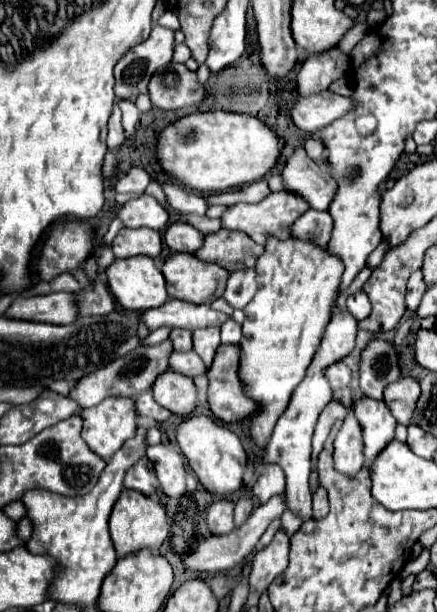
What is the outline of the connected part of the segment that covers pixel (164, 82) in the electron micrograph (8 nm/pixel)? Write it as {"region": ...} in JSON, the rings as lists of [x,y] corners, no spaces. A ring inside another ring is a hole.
{"region":[[[170,61],[152,75],[148,93],[152,105],[166,111],[200,103],[206,95],[206,87],[198,81],[196,71],[190,71],[184,63]]]}

